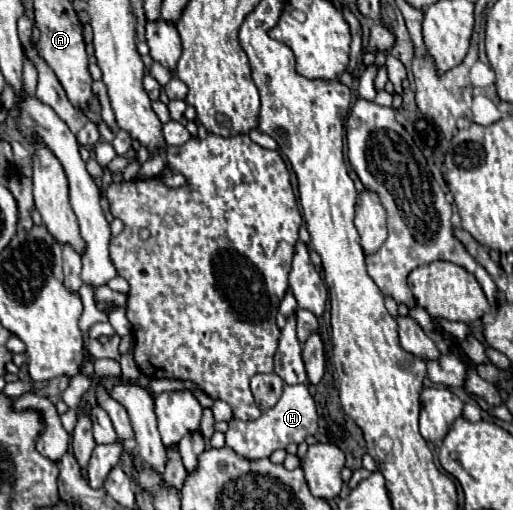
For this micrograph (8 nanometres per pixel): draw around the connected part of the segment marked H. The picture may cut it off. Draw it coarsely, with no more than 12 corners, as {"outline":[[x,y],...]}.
{"outline":[[286,385],[256,421],[230,421],[226,445],[254,461],[318,429],[306,385]]}

